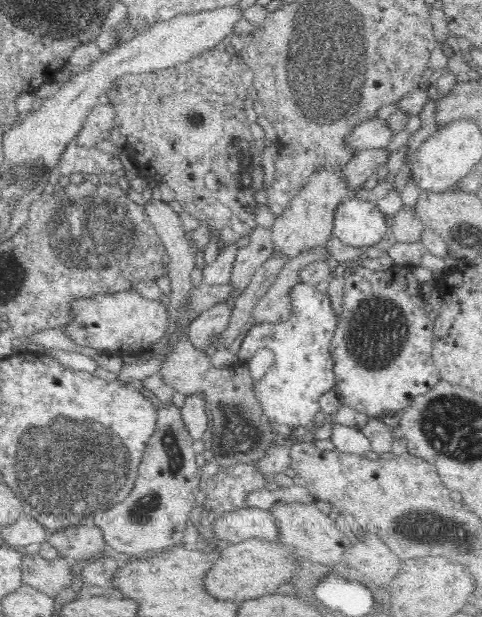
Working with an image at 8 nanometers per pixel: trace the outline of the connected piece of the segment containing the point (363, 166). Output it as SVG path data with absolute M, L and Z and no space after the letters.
M386 148L354 151L353 157L341 171L345 181L347 181L348 190L352 192L352 190L359 188L374 173L371 172L371 174L367 176L367 162L369 162L369 160L375 160L375 158L377 158L377 162L385 162L387 156L392 155L386 151Z

